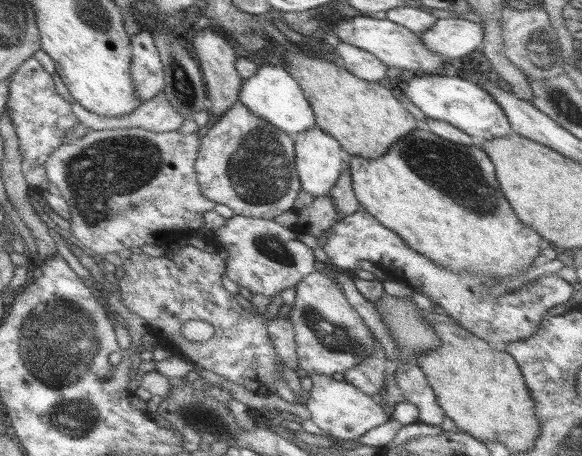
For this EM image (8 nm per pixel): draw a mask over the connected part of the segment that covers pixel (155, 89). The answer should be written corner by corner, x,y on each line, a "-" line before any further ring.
141,30
132,35
131,47
130,74
135,84
135,93
143,103
163,92
165,72
151,32

